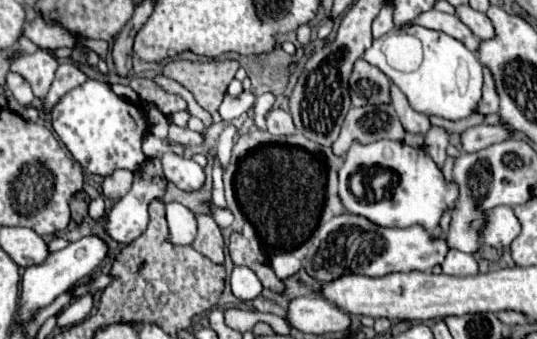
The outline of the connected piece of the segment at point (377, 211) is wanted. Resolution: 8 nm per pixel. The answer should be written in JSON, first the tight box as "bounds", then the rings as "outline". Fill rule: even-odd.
{"bounds":[338,142,458,230],"outline":[[[374,142],[374,144],[358,144],[350,148],[350,154],[344,158],[344,166],[338,172],[338,182],[340,182],[340,198],[342,204],[348,208],[348,212],[358,214],[368,218],[370,222],[378,226],[396,226],[396,228],[408,228],[414,224],[422,224],[428,230],[434,230],[440,222],[440,216],[444,208],[452,208],[454,200],[458,196],[458,186],[446,184],[442,172],[436,168],[432,158],[426,154],[424,148],[410,148],[404,142]],[[382,168],[390,176],[398,176],[398,184],[388,186],[388,196],[376,198],[370,182],[374,176],[374,170]],[[364,170],[364,180],[366,180],[366,192],[364,194],[354,194],[350,190],[350,176],[356,172]]]}

